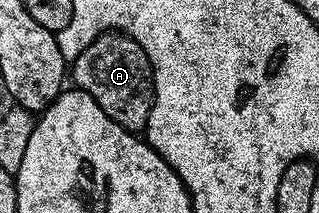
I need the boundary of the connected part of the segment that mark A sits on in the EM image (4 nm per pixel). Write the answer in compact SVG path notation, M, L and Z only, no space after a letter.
M118 32L100 34L75 59L73 78L74 74L74 85L89 92L89 96L101 104L101 112L105 112L105 116L132 132L146 127L155 99L155 81L149 60L137 40Z

